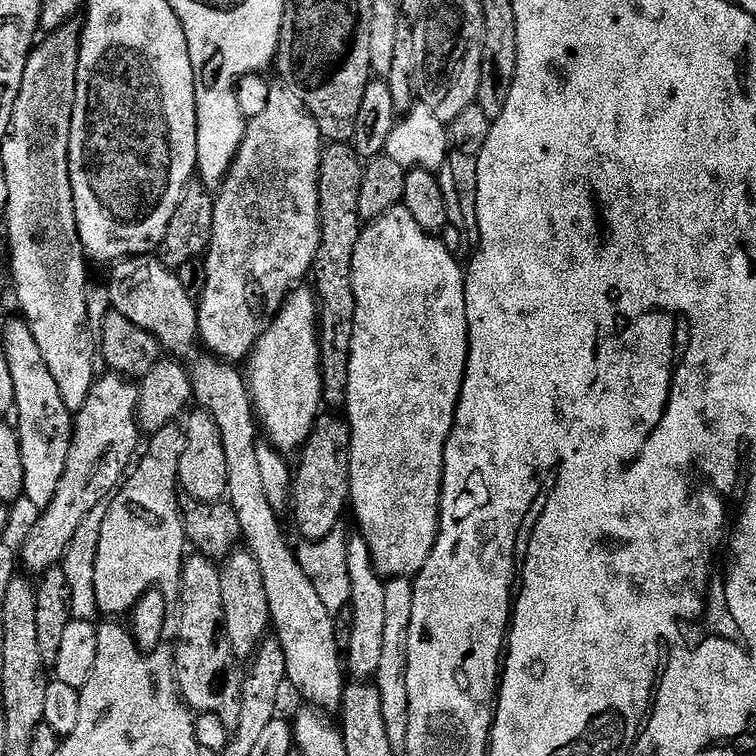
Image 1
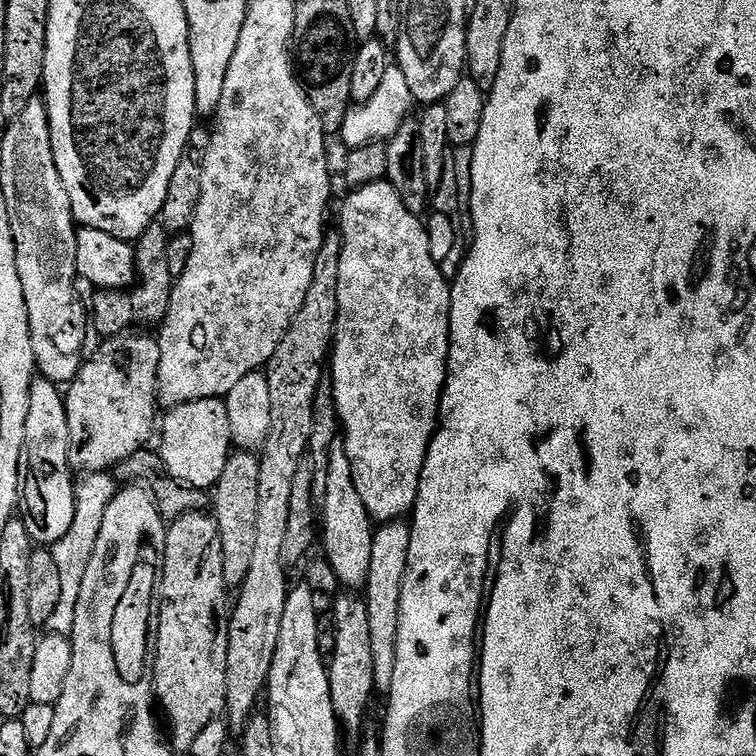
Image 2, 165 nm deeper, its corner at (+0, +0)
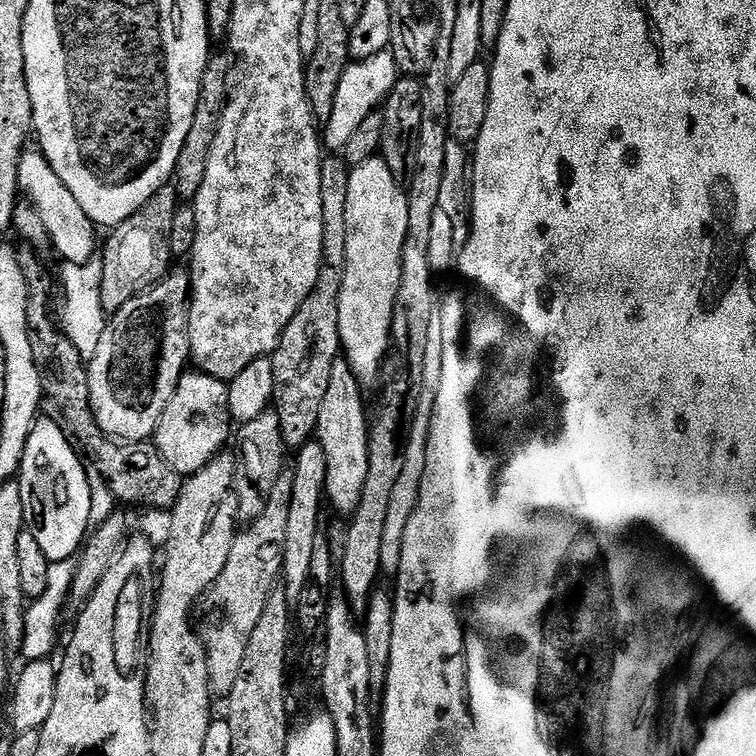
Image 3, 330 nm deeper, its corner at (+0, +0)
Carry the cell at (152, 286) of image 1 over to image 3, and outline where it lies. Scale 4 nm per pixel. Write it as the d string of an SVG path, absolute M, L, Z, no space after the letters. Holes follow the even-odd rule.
M39 150L25 151L20 158L20 181L19 191L24 192L33 208L42 218L42 226L46 226L46 234L51 247L56 247L56 252L61 257L61 261L69 264L87 264L93 259L92 243L96 240L97 229L92 223L92 219L78 206L74 194L66 190L62 178L54 174L50 162L44 153Z

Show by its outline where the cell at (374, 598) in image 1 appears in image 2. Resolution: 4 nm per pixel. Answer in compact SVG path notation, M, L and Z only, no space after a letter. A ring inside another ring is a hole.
M337 442L330 454L330 474L326 478L326 502L322 505L324 512L324 532L322 528L322 540L324 536L323 559L327 560L333 568L339 583L348 590L360 590L368 583L370 574L370 554L374 550L374 521L372 515L366 510L362 502L362 494L358 494L358 486L354 482L354 470L350 458L346 454L343 443Z

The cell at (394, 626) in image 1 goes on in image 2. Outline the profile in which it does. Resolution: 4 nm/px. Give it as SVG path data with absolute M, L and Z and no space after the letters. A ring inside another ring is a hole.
M389 520L374 531L374 550L370 554L370 574L362 595L368 601L370 614L370 642L374 642L374 678L377 693L392 690L396 666L396 643L398 642L398 614L402 606L402 588L408 569L411 527L404 520Z

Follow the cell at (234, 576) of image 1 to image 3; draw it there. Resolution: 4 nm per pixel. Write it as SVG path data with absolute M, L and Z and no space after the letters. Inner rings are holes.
M275 411L262 412L250 422L241 424L235 429L234 444L235 440L236 479L234 481L234 495L236 497L236 510L241 521L251 522L264 509L264 501L268 499L268 492L274 486L276 476L286 464L283 458L286 448L281 438L280 419L276 416Z

